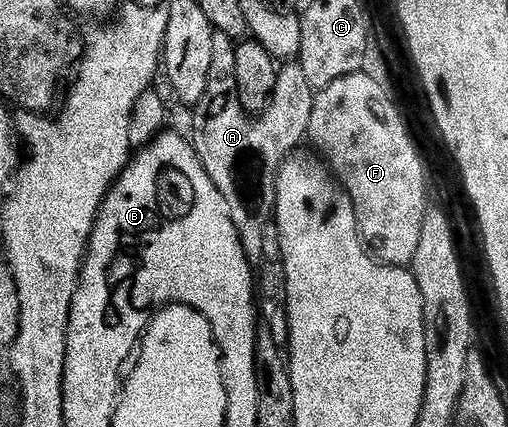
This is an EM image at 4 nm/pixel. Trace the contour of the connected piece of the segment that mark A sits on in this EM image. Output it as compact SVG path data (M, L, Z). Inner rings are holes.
M215 32L213 36L213 58L209 69L208 84L205 87L203 99L197 105L199 119L195 126L199 135L193 138L193 145L199 151L203 167L209 172L213 184L221 192L225 204L229 204L229 212L233 216L233 224L239 233L241 244L252 263L264 261L265 228L272 225L275 212L275 197L277 196L277 180L279 169L284 162L292 157L291 154L307 138L309 116L313 116L313 104L316 91L305 80L305 72L298 64L287 64L279 70L279 79L275 85L275 93L271 95L271 103L262 114L252 117L239 103L237 93L239 85L235 79L235 46L232 39L225 34Z

